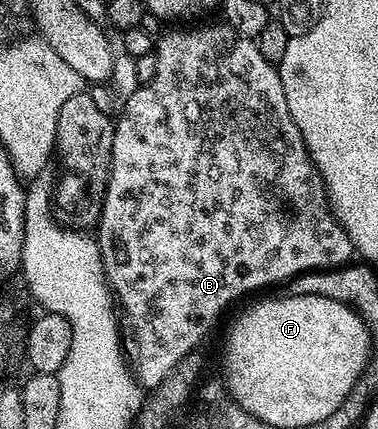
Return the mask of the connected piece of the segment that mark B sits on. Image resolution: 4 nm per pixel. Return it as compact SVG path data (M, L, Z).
M225 24L218 25L195 26L192 30L168 29L154 43L155 71L151 79L148 82L146 79L137 88L137 92L133 92L133 96L126 98L114 119L111 171L107 177L107 191L97 223L97 241L107 284L121 307L122 317L125 322L127 317L131 325L125 330L125 354L129 359L129 369L135 375L135 381L144 388L161 384L183 356L200 349L203 337L214 328L215 321L222 316L223 309L230 302L262 286L271 286L274 282L286 283L297 274L306 274L308 270L330 270L346 266L353 258L349 236L335 218L323 178L319 169L311 163L305 140L289 112L289 104L285 104L285 88L281 88L281 76L276 63L265 60L252 39L243 38Z

